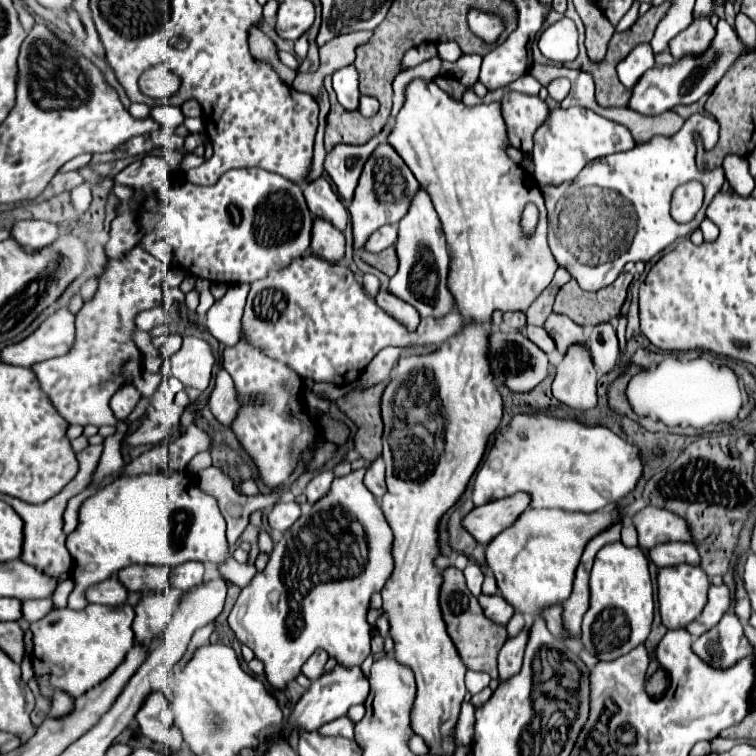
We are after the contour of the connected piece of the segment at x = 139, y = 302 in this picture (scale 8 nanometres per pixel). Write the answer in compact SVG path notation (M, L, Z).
M140 246L132 248L122 258L110 258L100 276L96 294L84 302L76 314L74 348L70 348L66 356L32 366L42 392L68 424L94 424L98 428L106 424L116 426L118 418L110 408L110 398L118 388L130 384L142 370L150 373L160 371L163 360L156 358L144 363L144 354L134 344L134 318L142 310L162 308L162 278L164 264Z

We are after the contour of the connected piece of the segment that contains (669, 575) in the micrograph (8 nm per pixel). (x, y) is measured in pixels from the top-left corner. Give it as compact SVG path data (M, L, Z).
M678 564L670 568L660 568L658 570L658 604L660 604L662 624L668 630L686 628L692 620L696 620L702 614L702 608L706 606L708 588L710 588L710 578L698 566Z

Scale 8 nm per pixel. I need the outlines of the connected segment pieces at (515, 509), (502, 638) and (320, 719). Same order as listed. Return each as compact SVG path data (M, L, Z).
M518 492L510 498L494 500L474 508L464 518L462 524L480 544L486 546L490 544L490 540L494 540L494 536L510 528L518 520L518 516L528 508L530 508L530 494Z
M458 568L444 570L444 584L440 590L440 606L442 606L442 614L444 614L448 634L450 634L452 642L456 644L460 658L464 660L466 668L480 670L480 672L490 674L492 678L498 678L496 656L498 656L502 644L508 640L506 626L494 624L492 620L488 620L484 616L484 612L478 604L478 598L468 590L464 574Z
M336 664L334 670L322 674L318 680L314 680L310 684L310 688L306 690L306 694L294 706L294 714L286 722L284 734L288 736L288 730L290 730L292 724L296 724L300 730L306 730L306 732L318 730L322 724L332 722L332 720L344 716L350 706L362 704L366 700L368 692L370 692L370 684L368 684L368 678L364 676L364 672L362 672L360 666L358 668L342 668L342 664Z

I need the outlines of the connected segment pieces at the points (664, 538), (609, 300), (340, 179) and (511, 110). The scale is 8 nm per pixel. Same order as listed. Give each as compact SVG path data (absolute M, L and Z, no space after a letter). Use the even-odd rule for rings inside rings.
M646 506L632 516L632 522L638 530L638 546L646 552L664 542L692 542L686 520L664 508Z
M622 272L614 284L598 292L586 292L572 278L568 284L560 288L553 311L556 314L566 314L576 324L586 324L586 326L610 322L612 318L620 316L620 308L626 302L630 282L632 282L632 274Z
M372 138L370 142L366 142L364 146L348 146L348 144L336 144L324 160L324 172L332 178L332 182L336 184L340 196L350 202L354 196L354 188L358 184L360 172L366 164L366 160L370 158L370 152L374 152L374 148L384 142L382 138Z
M508 92L502 98L502 112L512 146L522 154L532 154L534 132L546 122L546 116L550 116L546 102L538 96Z

